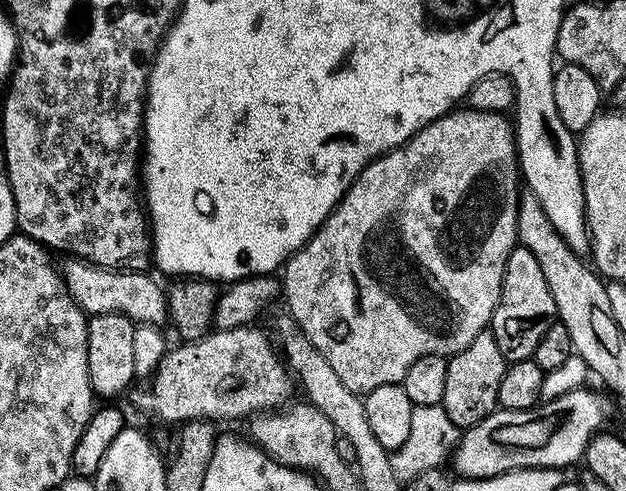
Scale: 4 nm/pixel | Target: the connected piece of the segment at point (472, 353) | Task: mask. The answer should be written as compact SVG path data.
M486 328L467 344L459 353L452 355L447 364L447 385L443 388L443 400L440 406L446 410L451 423L460 428L468 428L480 422L498 409L499 380L503 380L503 372L507 359L499 352L499 344L495 340L492 329Z

